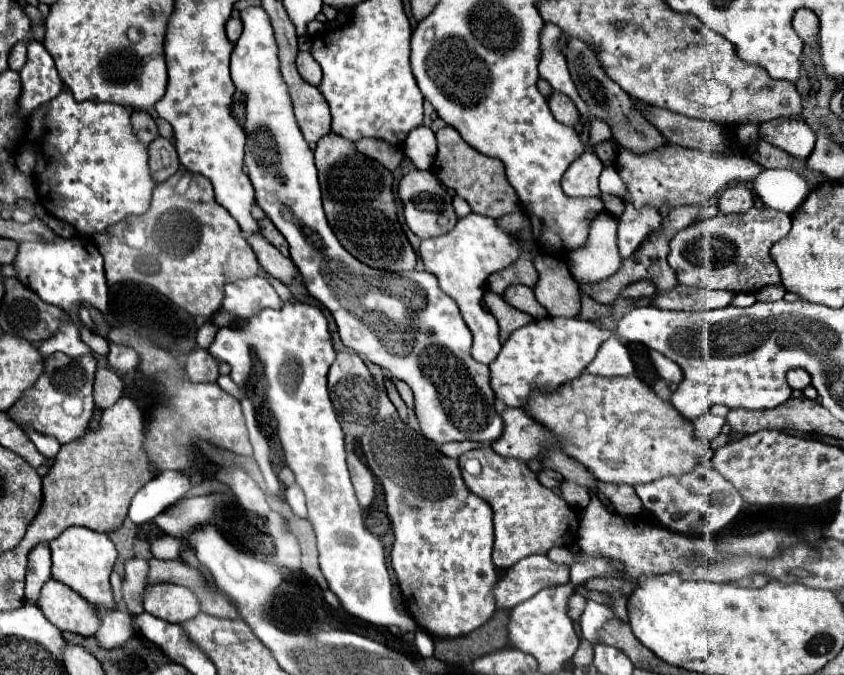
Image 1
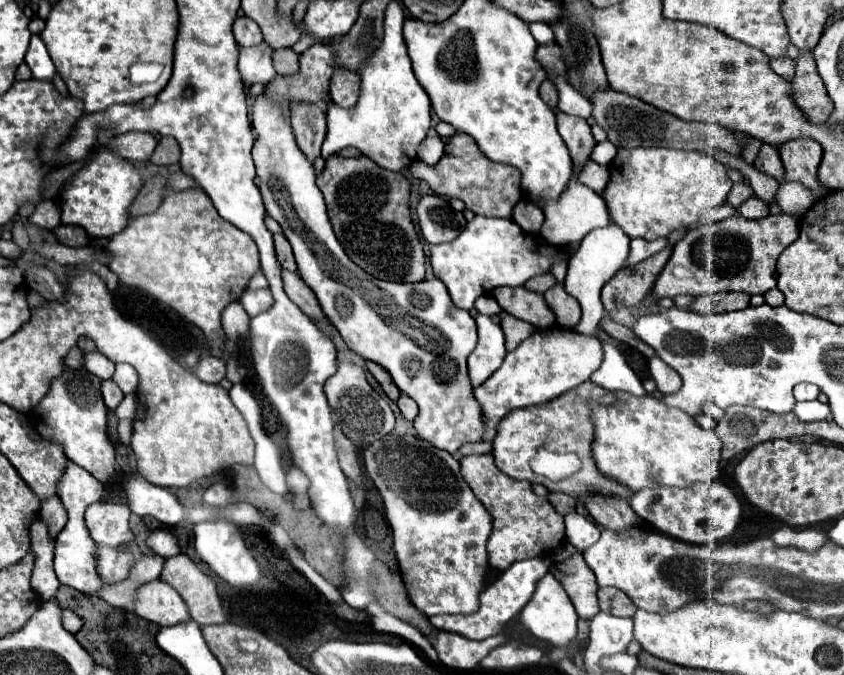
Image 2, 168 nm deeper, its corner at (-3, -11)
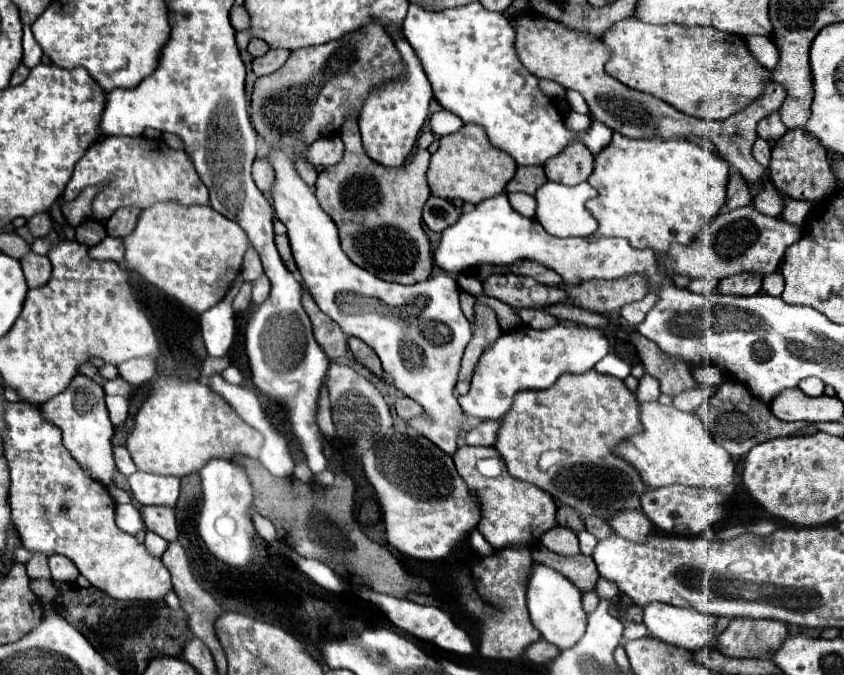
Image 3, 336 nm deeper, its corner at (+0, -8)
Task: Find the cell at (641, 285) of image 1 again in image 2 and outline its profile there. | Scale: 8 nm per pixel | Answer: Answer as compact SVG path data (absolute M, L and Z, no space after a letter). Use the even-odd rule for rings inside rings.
M789 214L767 216L763 220L745 220L731 216L713 226L691 228L673 248L673 254L659 274L651 294L655 298L673 298L677 294L703 296L717 292L765 294L777 286L775 262L781 252L799 238L799 220Z

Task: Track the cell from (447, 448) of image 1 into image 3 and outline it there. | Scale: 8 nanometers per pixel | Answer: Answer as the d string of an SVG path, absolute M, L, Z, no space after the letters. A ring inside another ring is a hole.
M482 421L480 425L468 431L466 443L468 445L494 445L498 429L500 429L500 421Z

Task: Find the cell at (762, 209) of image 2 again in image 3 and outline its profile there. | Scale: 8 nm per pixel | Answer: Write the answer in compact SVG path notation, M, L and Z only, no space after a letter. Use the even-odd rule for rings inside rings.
M768 185L766 189L762 189L756 197L754 197L754 203L752 203L760 213L764 215L772 215L772 217L778 217L782 215L782 209L784 209L784 201L780 197L780 193L776 191L774 185Z

